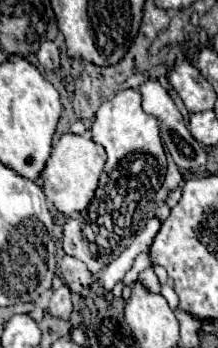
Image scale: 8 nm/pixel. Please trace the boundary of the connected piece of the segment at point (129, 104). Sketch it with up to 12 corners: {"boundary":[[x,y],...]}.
{"boundary":[[137,89],[99,107],[107,161],[63,225],[91,273],[115,261],[163,185],[167,159]]}

